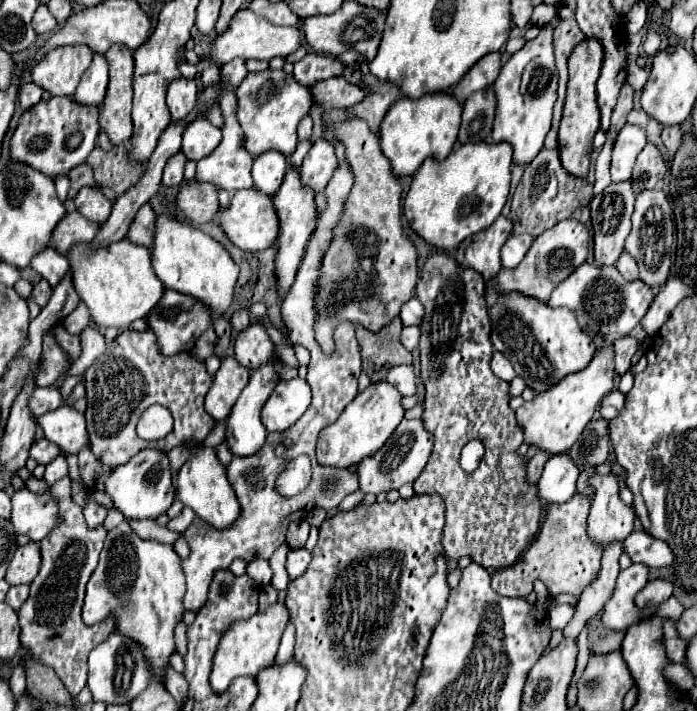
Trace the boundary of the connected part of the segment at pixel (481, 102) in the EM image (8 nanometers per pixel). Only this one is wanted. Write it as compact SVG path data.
M483 88L483 92L475 92L467 104L463 104L461 128L459 128L459 144L475 144L479 140L489 140L491 124L495 116L495 94L491 88Z

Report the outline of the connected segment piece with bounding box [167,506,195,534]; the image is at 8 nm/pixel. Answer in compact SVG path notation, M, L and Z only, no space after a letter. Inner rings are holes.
M183 508L183 512L177 516L177 518L173 518L173 520L169 520L169 524L167 524L167 528L169 530L173 530L173 532L185 532L185 528L193 522L193 518L195 518L195 512L191 512L191 508Z

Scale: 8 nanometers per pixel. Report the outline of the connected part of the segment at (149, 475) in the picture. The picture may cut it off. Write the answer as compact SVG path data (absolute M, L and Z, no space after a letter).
M141 450L129 462L117 466L111 476L105 480L105 492L113 502L113 508L119 510L129 520L139 518L157 518L167 512L171 502L175 500L173 478L169 470L169 458L165 452Z

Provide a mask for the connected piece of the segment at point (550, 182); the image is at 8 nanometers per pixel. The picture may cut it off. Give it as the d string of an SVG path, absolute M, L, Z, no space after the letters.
M543 148L543 152L539 152L539 156L531 164L527 164L521 184L513 194L509 214L509 218L513 220L513 234L539 236L543 230L553 228L559 220L571 218L573 210L589 204L591 198L593 198L593 184L587 182L587 178L569 174L561 164L559 150Z

